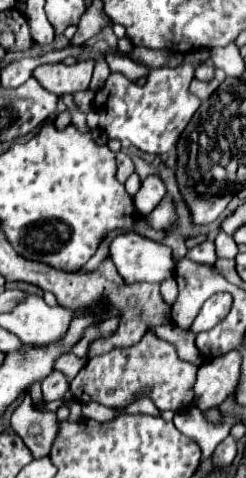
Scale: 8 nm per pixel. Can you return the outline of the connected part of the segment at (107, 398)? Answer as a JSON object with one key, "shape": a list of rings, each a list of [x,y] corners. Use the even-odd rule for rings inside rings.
{"shape":[[[148,331],[140,343],[124,349],[112,349],[106,355],[90,357],[82,371],[72,379],[70,393],[78,403],[98,401],[106,407],[126,407],[132,403],[132,397],[142,387],[152,387],[150,399],[158,409],[180,411],[194,405],[194,381],[198,373],[196,363],[182,361],[172,343],[160,339],[154,331]]]}

